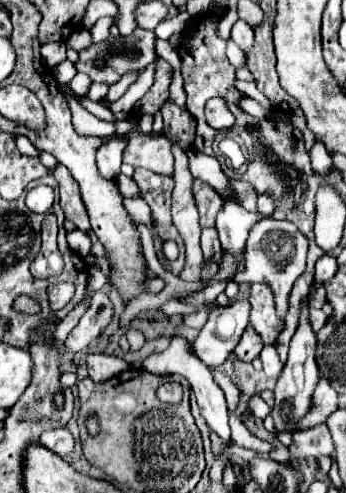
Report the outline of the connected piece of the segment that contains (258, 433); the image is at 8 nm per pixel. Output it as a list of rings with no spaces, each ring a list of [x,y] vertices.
[[[244,411],[244,413],[240,415],[240,419],[242,419],[242,423],[248,427],[248,431],[250,431],[254,437],[258,437],[258,439],[262,439],[262,441],[268,441],[270,445],[274,445],[274,443],[278,441],[278,439],[274,437],[274,433],[268,433],[268,431],[264,429],[262,419],[254,417],[250,411]]]

